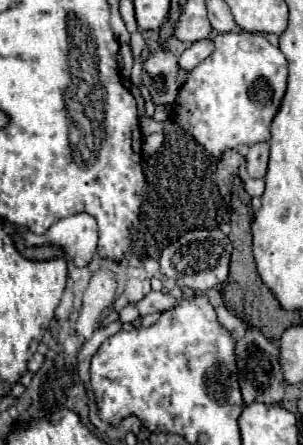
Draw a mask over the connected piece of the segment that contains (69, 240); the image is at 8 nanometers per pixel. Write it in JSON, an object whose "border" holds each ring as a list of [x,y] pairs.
{"border":[[[82,212],[72,218],[58,220],[44,236],[27,231],[22,237],[28,246],[48,244],[56,248],[70,256],[78,268],[84,268],[96,254],[98,224],[92,216]]]}

